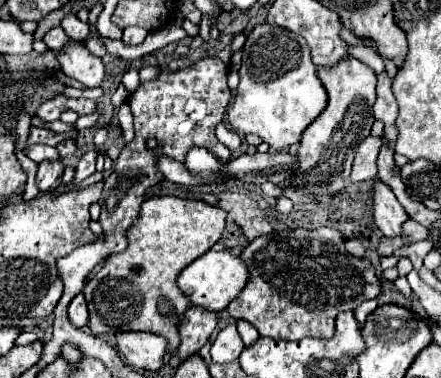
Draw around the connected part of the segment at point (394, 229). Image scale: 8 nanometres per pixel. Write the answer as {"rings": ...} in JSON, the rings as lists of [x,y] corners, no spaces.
{"rings":[[[379,176],[373,178],[373,218],[375,226],[385,236],[401,234],[401,224],[409,218],[393,190],[383,180],[379,180]]]}

